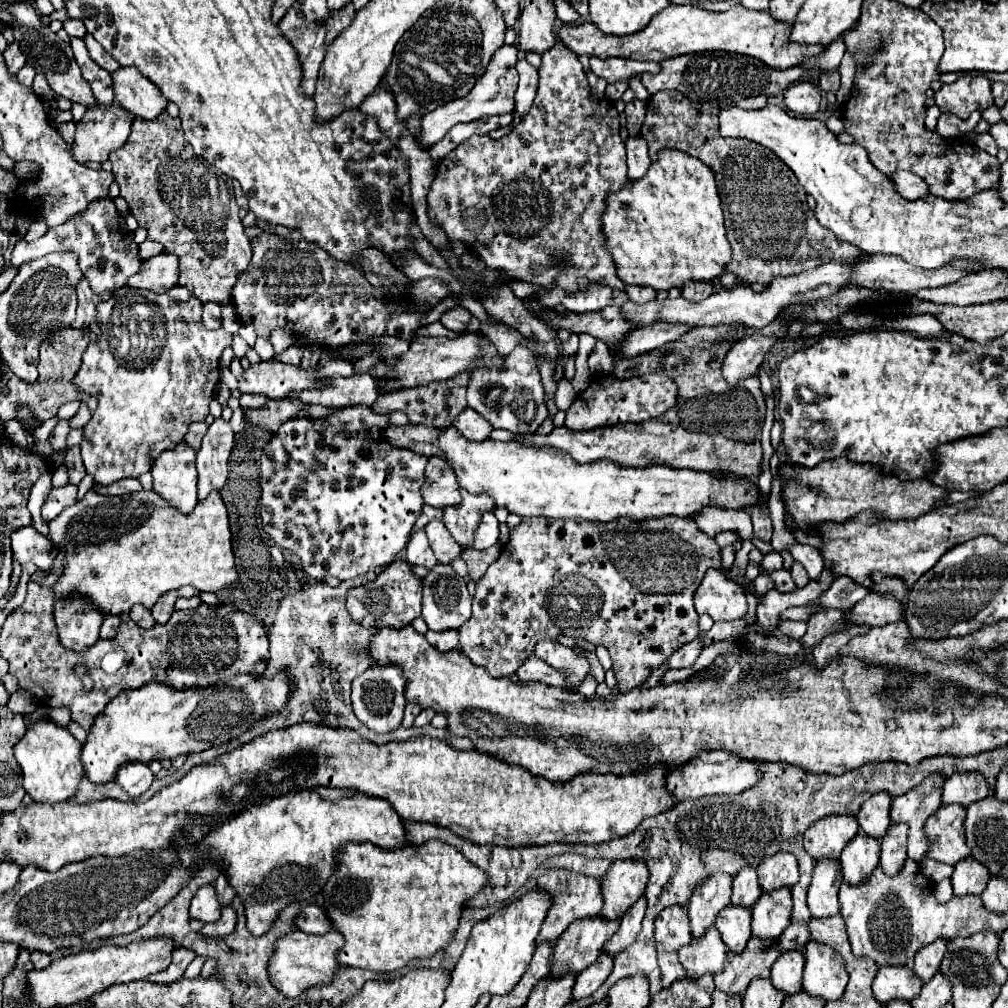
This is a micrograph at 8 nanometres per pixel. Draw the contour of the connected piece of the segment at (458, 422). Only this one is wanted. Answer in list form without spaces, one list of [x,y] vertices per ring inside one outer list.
[[[465,408],[455,420],[453,426],[471,442],[483,442],[489,438],[491,434],[491,424],[487,424],[487,420],[483,420],[483,416],[479,416],[479,412],[475,412],[473,408]]]

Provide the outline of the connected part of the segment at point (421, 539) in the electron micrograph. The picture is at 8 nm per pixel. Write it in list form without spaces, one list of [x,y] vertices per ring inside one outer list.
[[[419,530],[411,536],[409,544],[407,544],[407,562],[409,564],[419,564],[425,568],[433,568],[437,564],[433,550],[429,548],[425,530]]]

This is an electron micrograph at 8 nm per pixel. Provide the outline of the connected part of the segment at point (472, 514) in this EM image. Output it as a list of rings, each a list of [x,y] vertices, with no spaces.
[[[467,490],[461,492],[461,504],[457,506],[447,506],[443,522],[451,536],[457,540],[461,548],[469,548],[475,540],[475,530],[481,522],[483,512],[493,510],[493,500],[483,494],[469,494]]]

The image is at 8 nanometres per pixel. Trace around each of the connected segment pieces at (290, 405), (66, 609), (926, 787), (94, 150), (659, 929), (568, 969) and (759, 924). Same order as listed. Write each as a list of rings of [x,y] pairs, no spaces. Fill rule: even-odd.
[[[269,398],[263,408],[247,408],[245,422],[247,428],[267,428],[271,434],[275,434],[285,422],[299,418],[299,412],[305,410],[307,406],[309,404],[297,398],[283,398],[283,400]]]
[[[55,604],[55,624],[65,648],[85,650],[99,640],[103,616],[83,604]]]
[[[931,774],[919,786],[891,800],[891,822],[905,822],[909,826],[907,856],[915,862],[925,858],[927,838],[923,834],[923,824],[941,806],[943,782],[943,776]]]
[[[117,104],[103,108],[89,108],[77,122],[75,142],[71,154],[79,164],[105,162],[109,154],[127,142],[131,132],[131,116],[127,116]]]
[[[669,906],[655,918],[655,942],[661,968],[663,988],[683,980],[685,972],[679,962],[679,948],[693,942],[687,912],[681,906]]]
[[[589,918],[579,920],[579,924],[571,924],[571,928],[567,928],[567,932],[563,932],[553,946],[549,978],[583,972],[599,958],[603,944],[617,928],[619,922],[605,922],[601,918]]]
[[[779,888],[775,892],[763,892],[753,904],[751,932],[761,940],[777,940],[791,920],[791,890]]]

